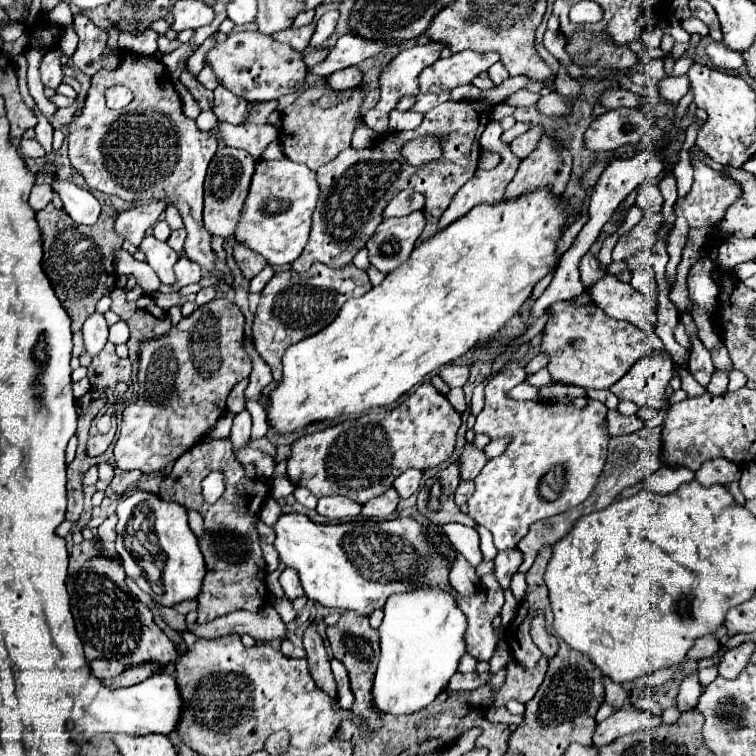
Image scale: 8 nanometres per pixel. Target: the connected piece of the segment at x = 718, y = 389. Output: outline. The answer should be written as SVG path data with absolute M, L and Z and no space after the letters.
M714 370L714 374L712 374L712 380L710 380L710 384L708 384L708 392L710 394L724 394L726 390L728 390L728 374L730 372L720 372L720 370Z

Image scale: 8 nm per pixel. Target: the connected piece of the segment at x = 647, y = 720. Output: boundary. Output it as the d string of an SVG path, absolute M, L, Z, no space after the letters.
M627 705L598 724L598 728L594 732L594 746L604 746L604 744L614 742L622 734L631 734L642 729L651 730L660 724L659 716Z

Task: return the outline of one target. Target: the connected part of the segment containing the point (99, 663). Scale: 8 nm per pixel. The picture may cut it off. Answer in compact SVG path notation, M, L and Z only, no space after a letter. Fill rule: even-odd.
M92 660L90 668L92 668L94 676L102 678L102 680L104 678L114 678L124 670L124 666L120 662L116 662L116 660Z

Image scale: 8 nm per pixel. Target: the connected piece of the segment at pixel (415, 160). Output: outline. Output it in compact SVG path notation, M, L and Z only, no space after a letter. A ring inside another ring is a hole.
M414 138L412 142L406 142L400 152L408 164L420 166L440 158L440 142L436 142L436 138Z

